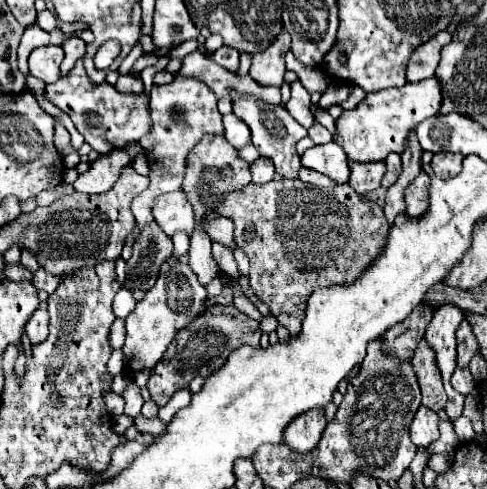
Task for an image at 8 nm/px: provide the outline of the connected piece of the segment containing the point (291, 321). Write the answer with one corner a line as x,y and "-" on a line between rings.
271,180
267,184
249,184
239,192
225,194
217,204
219,214
227,214
235,222
235,244
245,250
251,262
249,282
261,302
271,308
271,314
291,334
301,330
305,302
313,290
329,284
353,282
385,246
389,222
383,208
361,198
349,184
335,188
307,186
301,180

